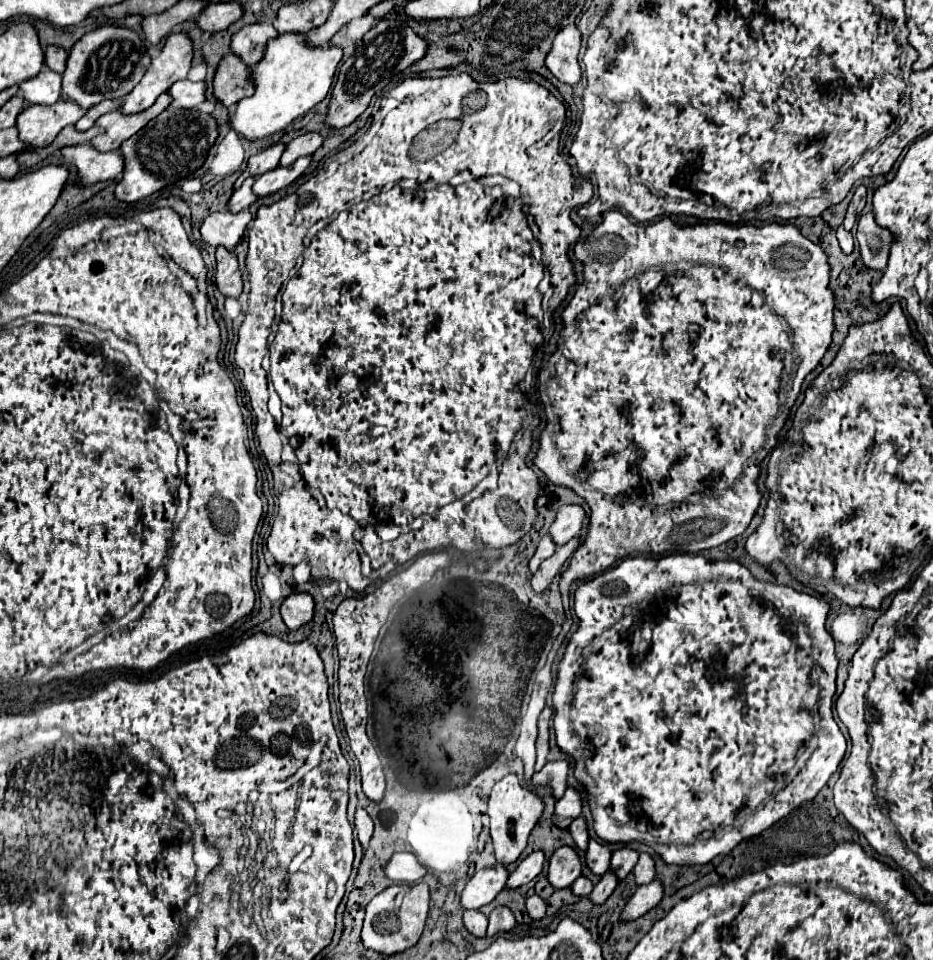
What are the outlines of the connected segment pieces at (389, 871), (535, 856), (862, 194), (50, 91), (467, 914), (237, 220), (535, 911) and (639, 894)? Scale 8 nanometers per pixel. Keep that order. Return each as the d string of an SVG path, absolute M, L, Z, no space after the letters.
M406 851L394 853L384 867L384 875L394 883L416 883L424 877L424 873L426 869L418 863L418 859Z
M534 851L534 853L530 853L530 855L516 867L516 871L510 875L506 887L512 887L512 889L514 889L514 887L520 887L520 885L530 883L532 879L536 879L536 877L540 875L542 867L544 867L544 851Z
M860 185L856 191L854 191L854 197L848 205L848 211L846 211L846 219L844 219L844 227L850 231L856 223L856 219L862 215L862 209L866 205L866 187Z
M42 69L36 77L22 81L20 91L24 99L32 99L28 103L42 103L52 105L60 99L60 81L62 77L50 69Z
M472 909L472 911L464 911L464 925L470 933L478 935L478 937L484 937L486 935L486 929L488 929L488 917L478 911L478 909Z
M228 209L212 213L204 219L200 233L202 233L202 241L218 247L224 245L228 251L234 251L234 247L242 241L244 231L250 223L250 211L244 209L240 213L230 213Z
M532 895L526 901L526 909L532 919L542 919L546 915L546 901L540 895Z
M654 879L648 885L640 885L636 889L636 893L632 895L632 899L626 903L624 911L622 911L622 919L636 919L640 915L644 915L646 911L654 909L664 897L664 885L660 879Z

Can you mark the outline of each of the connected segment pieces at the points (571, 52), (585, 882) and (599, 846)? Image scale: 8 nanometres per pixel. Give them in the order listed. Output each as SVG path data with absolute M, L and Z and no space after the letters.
M566 25L554 37L552 49L546 57L546 67L562 83L576 85L582 75L578 63L578 51L580 51L580 31L576 25Z
M584 875L578 877L578 879L572 883L572 891L574 891L576 895L580 895L580 897L590 895L592 889L594 889L594 883L592 883L588 877L584 877Z
M590 839L588 843L588 851L586 851L586 865L596 873L596 875L604 875L608 871L610 865L610 847L602 841Z

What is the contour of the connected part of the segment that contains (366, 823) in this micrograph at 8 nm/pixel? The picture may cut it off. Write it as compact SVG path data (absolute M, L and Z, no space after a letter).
M362 807L356 809L356 813L354 813L354 827L358 831L358 839L360 839L362 847L366 849L366 845L368 845L368 841L372 837L372 819L366 813L366 809L362 809Z

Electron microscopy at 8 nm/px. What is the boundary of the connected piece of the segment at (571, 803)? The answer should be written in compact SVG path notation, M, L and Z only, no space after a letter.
M568 787L564 797L556 803L556 813L554 813L554 823L558 827L568 827L582 811L582 793L574 787Z

